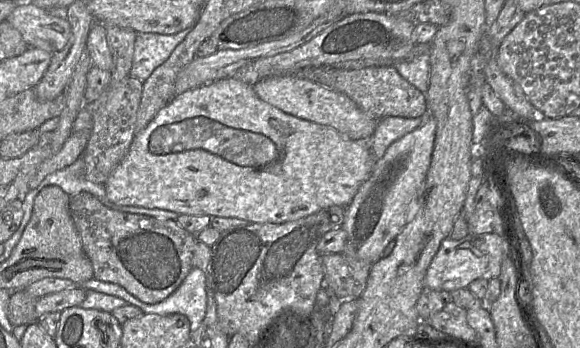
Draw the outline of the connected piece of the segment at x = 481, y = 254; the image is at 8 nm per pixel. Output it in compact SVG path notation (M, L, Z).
M468 234L461 240L453 240L447 237L442 241L429 265L424 287L451 292L461 288L468 288L469 284L476 279L490 280L492 278L499 278L502 259L506 255L506 240L498 234Z

